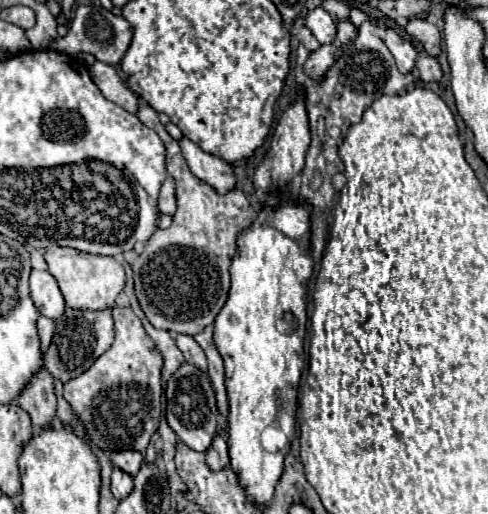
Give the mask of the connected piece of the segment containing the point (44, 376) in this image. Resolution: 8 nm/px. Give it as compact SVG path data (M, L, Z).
M44 366L38 372L34 372L26 388L16 398L16 404L30 414L32 424L36 428L50 426L56 414L56 396L54 396L54 378Z

